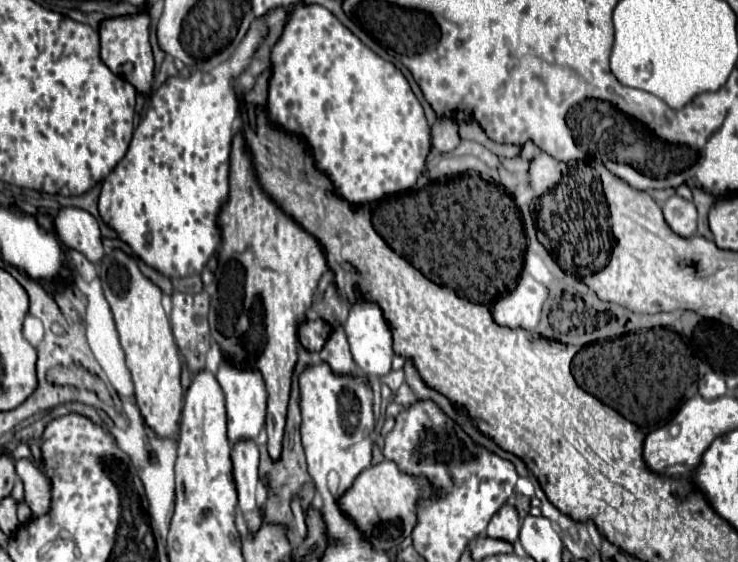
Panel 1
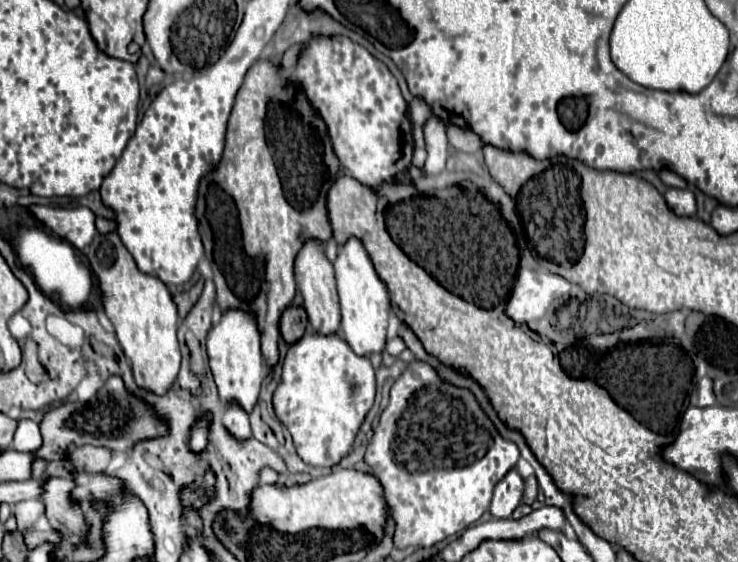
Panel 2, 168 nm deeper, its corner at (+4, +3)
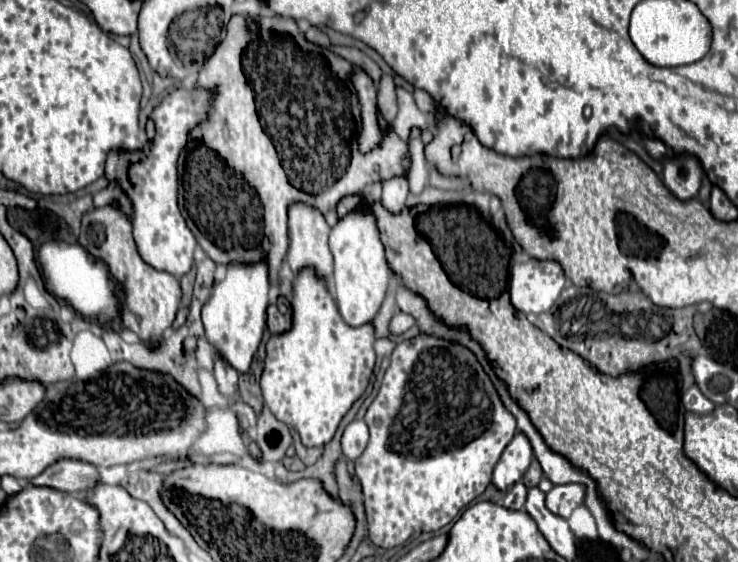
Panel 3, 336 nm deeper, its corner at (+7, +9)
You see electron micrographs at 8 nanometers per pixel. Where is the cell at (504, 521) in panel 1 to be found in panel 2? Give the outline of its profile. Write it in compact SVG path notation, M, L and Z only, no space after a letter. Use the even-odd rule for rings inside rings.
M511 468L503 476L503 480L497 482L489 512L497 518L509 518L513 510L519 506L521 496L523 496L523 478L519 476L517 468Z

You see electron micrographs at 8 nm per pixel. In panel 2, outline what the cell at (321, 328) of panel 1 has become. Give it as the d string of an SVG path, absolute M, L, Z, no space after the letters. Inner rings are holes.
M301 306L285 308L285 312L281 314L281 322L279 322L279 330L281 330L283 340L287 344L295 344L303 336L305 324L307 324L307 316Z

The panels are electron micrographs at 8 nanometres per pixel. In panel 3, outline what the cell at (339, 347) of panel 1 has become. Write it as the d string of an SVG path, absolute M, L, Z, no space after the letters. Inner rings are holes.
M298 202L298 204L292 204L288 210L288 228L290 228L290 248L288 248L286 260L292 268L292 272L298 274L304 268L312 268L320 280L328 280L332 274L332 268L334 268L334 260L332 260L332 254L328 248L330 228L328 228L324 216L316 208Z

